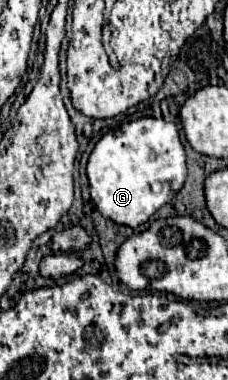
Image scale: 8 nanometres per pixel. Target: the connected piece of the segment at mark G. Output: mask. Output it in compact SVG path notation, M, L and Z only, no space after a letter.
M140 118L120 126L118 130L108 132L100 138L96 148L92 150L86 166L86 174L90 180L90 196L102 216L110 218L116 224L124 224L130 228L138 228L148 218L160 210L164 204L172 202L174 196L186 182L186 152L178 134L178 128L172 122L164 122L158 118Z

